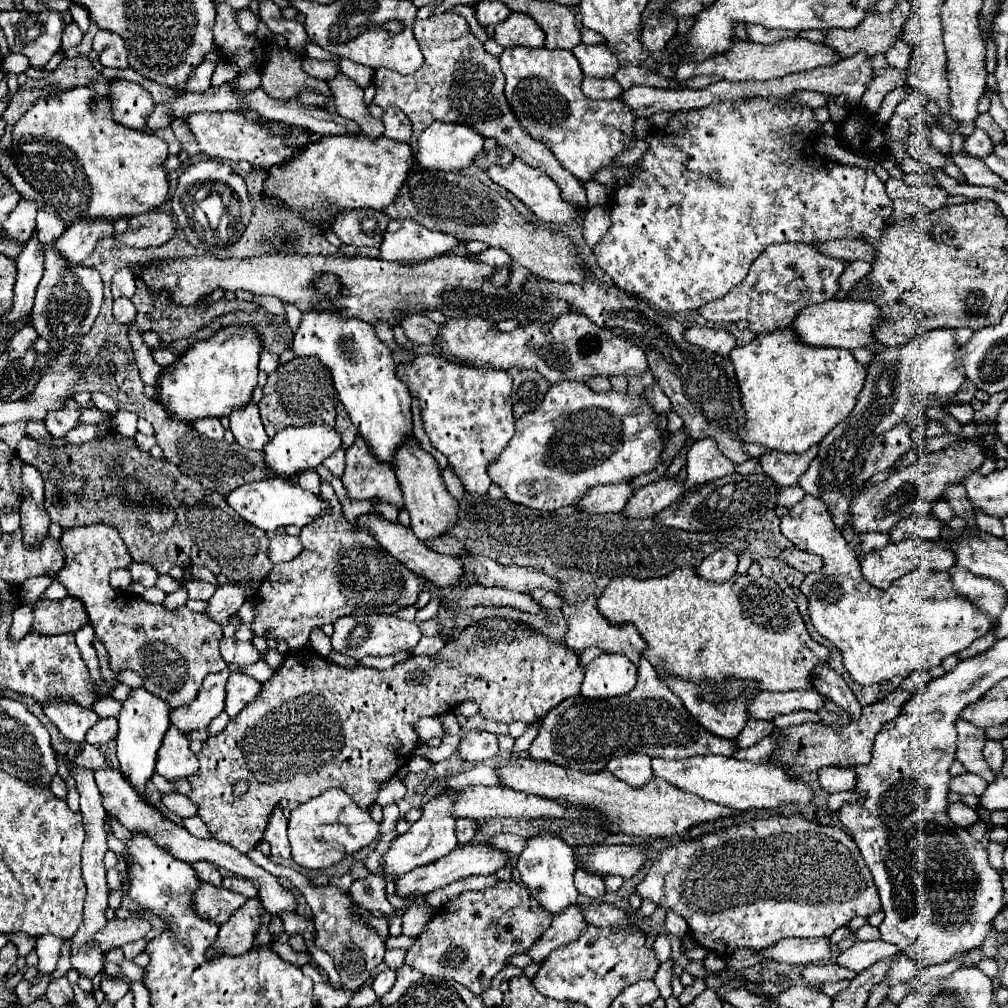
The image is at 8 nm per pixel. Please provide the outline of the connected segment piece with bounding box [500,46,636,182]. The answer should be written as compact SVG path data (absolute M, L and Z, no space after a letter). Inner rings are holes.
M516 46L516 48L506 48L502 52L500 66L502 66L502 72L506 76L504 92L506 92L508 104L510 104L512 112L516 114L520 126L534 140L542 140L554 152L554 156L560 160L560 164L564 168L568 168L568 172L572 176L576 176L580 182L594 180L594 174L598 170L614 166L618 154L632 148L632 144L636 140L636 136L634 136L636 114L620 98L614 98L614 100L590 100L590 98L586 98L582 88L580 88L584 74L582 74L582 68L580 68L580 64L578 64L578 60L574 58L572 52L568 52L568 50L546 50L546 48L534 50L534 48ZM532 84L536 84L540 88L532 92Z

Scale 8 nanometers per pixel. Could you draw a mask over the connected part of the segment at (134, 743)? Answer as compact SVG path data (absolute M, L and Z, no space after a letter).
M134 688L134 692L124 702L124 708L118 716L120 730L116 736L116 744L118 744L120 770L122 770L122 776L130 782L130 786L138 792L138 796L144 796L144 798L146 798L146 782L150 782L150 778L154 774L158 748L162 746L162 738L170 726L168 710L170 710L170 706L164 700L160 700L158 696L150 694L144 688Z

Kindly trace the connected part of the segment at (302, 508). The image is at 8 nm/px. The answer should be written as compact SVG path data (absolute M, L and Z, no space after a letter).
M270 478L264 482L252 482L252 484L244 484L236 490L232 490L226 496L228 504L250 524L254 524L256 528L270 532L288 524L296 524L296 526L306 526L312 518L316 518L320 512L326 510L326 504L322 502L320 496L302 490L298 484L292 484L288 480L282 478Z

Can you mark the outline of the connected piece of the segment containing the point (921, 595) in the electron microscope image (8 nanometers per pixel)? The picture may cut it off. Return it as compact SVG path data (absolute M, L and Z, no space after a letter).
M806 494L782 516L780 530L796 548L822 556L824 570L806 574L800 590L808 598L808 614L814 628L840 650L844 668L858 684L876 684L894 676L906 676L912 670L930 670L934 666L940 666L946 656L968 648L976 638L984 636L994 626L994 620L988 620L984 614L980 614L968 600L964 600L964 596L952 588L948 572L914 570L894 580L888 590L878 590L864 582L852 546L834 526L832 516L820 498Z

